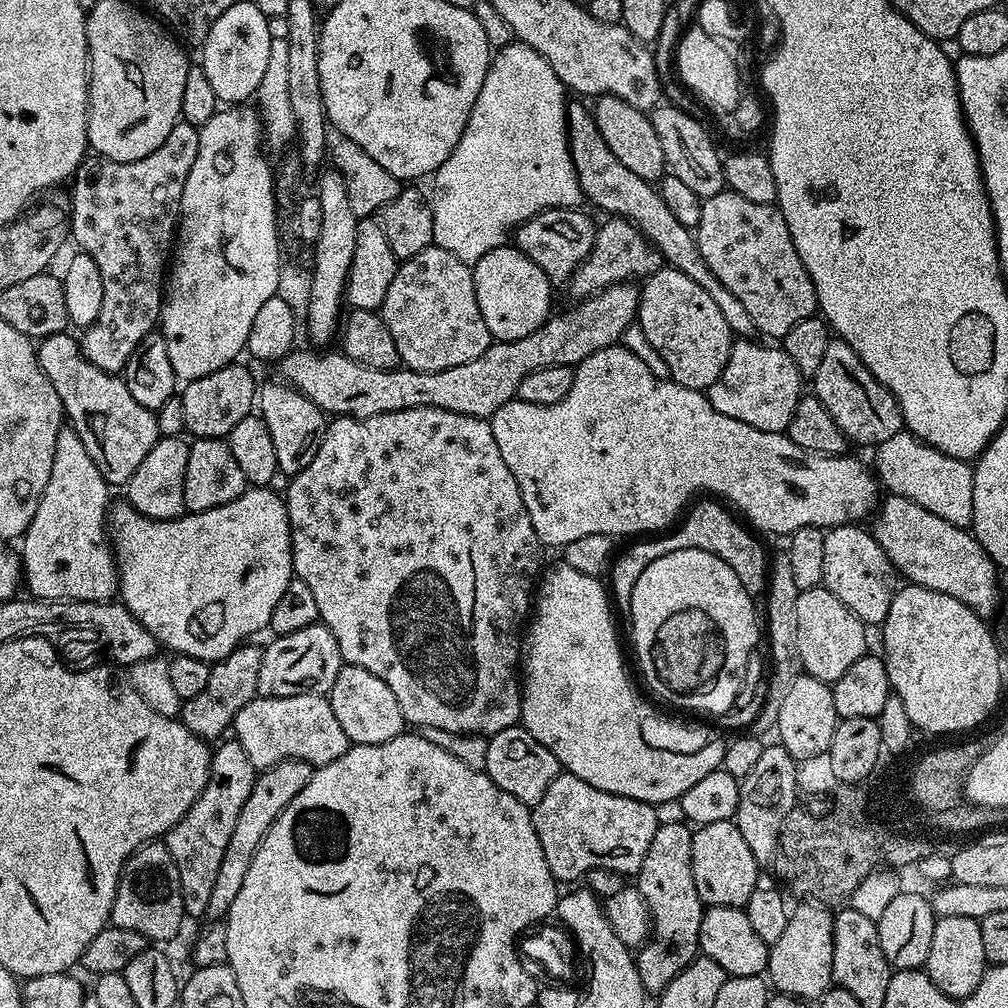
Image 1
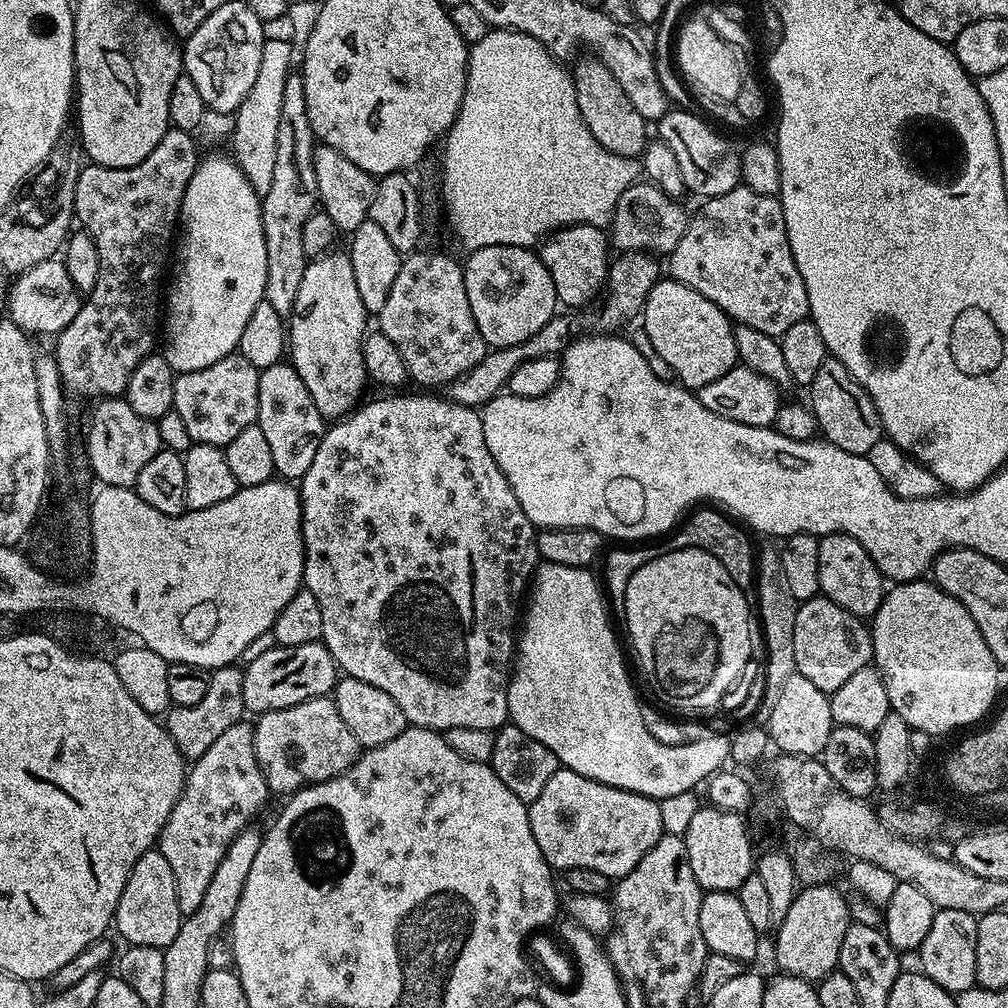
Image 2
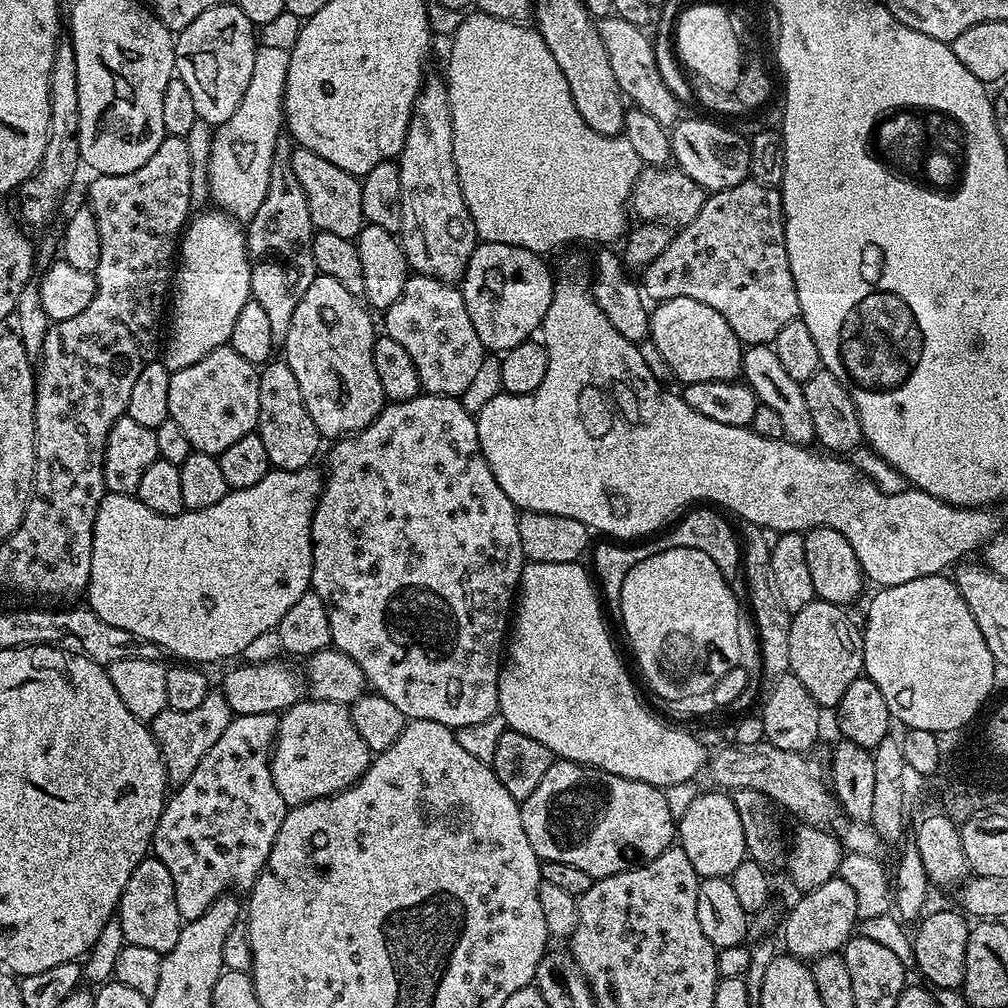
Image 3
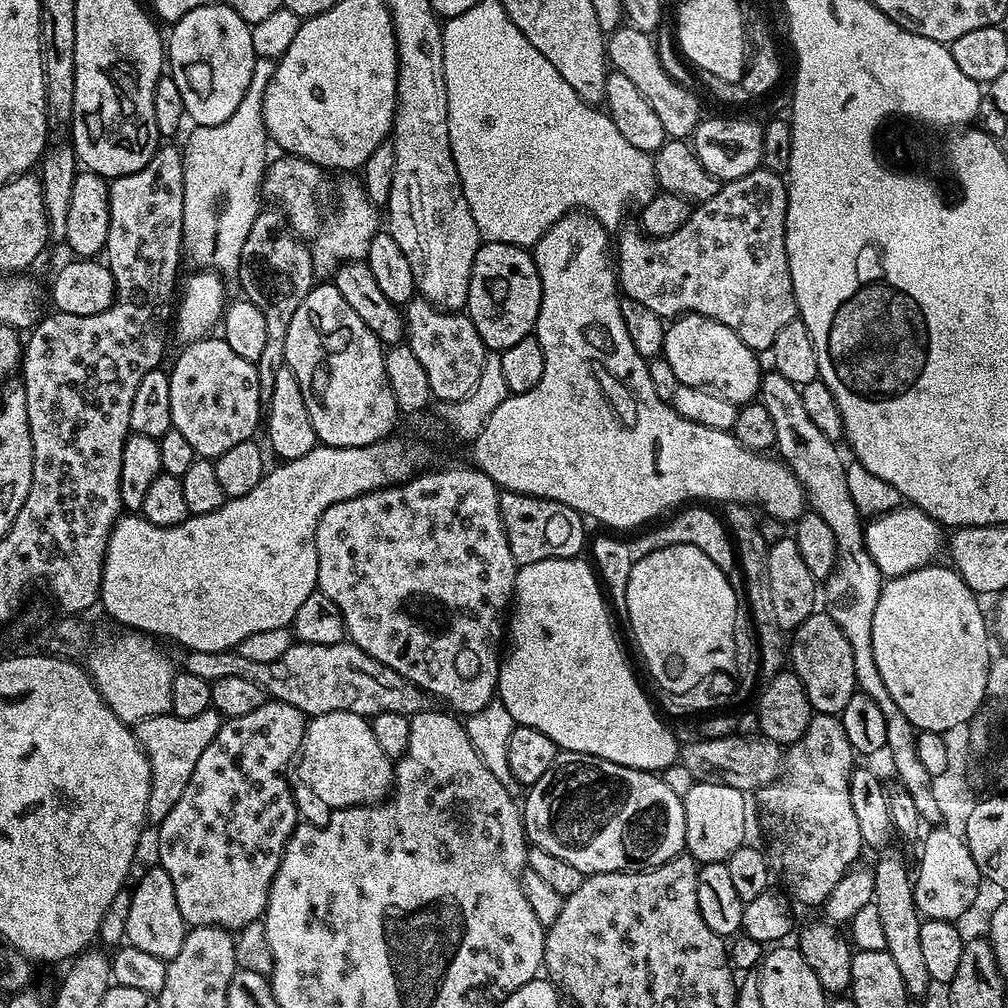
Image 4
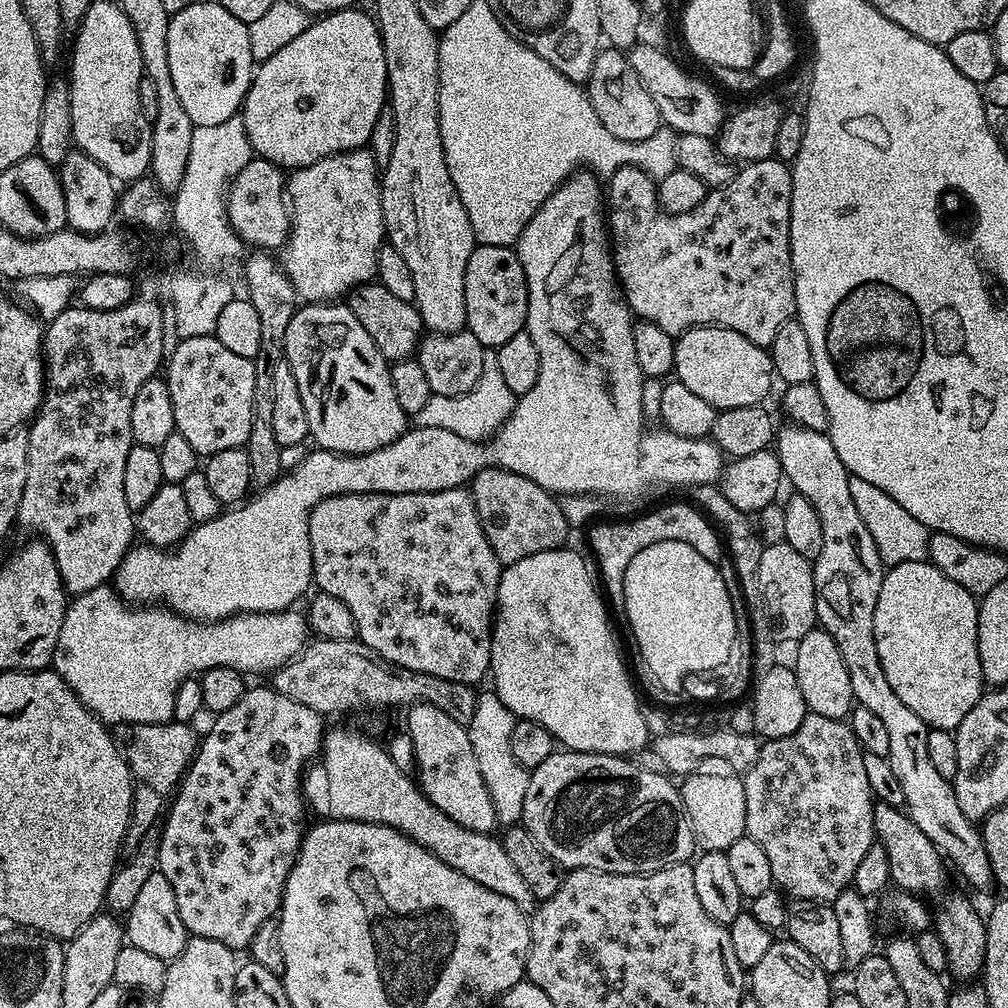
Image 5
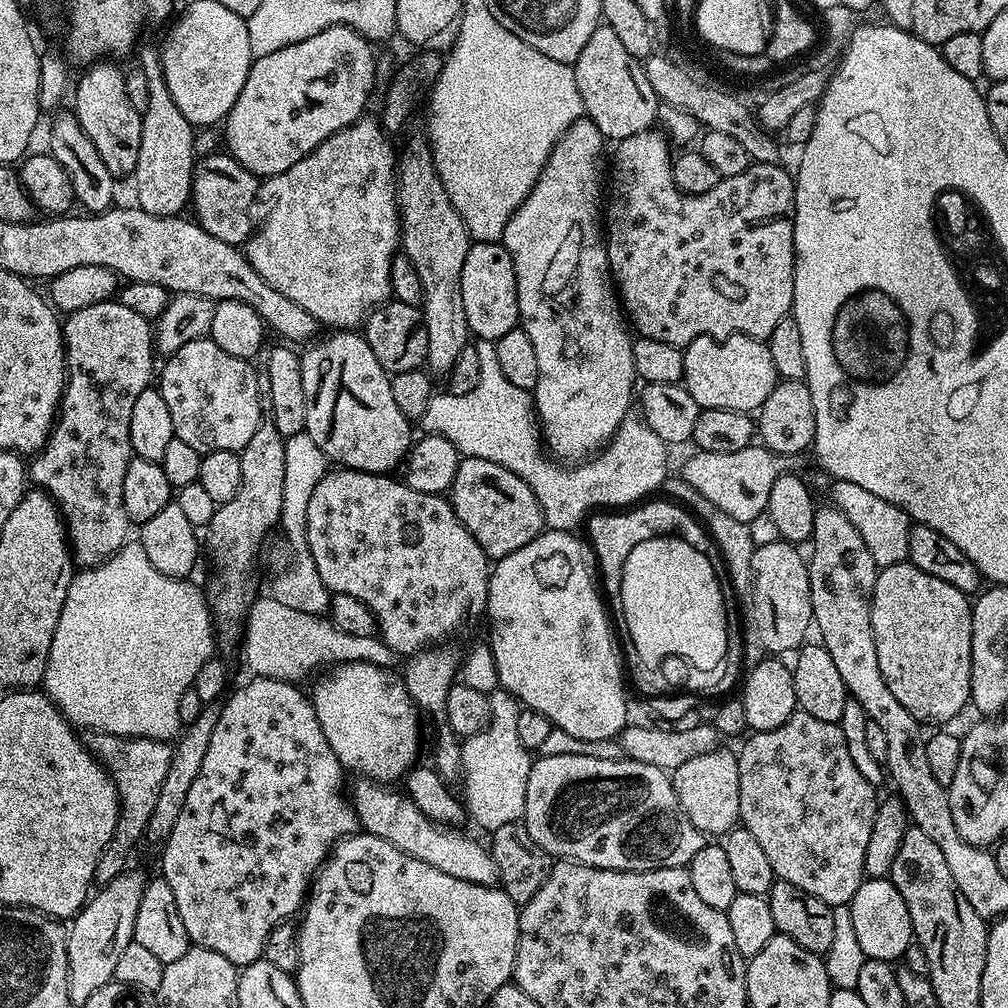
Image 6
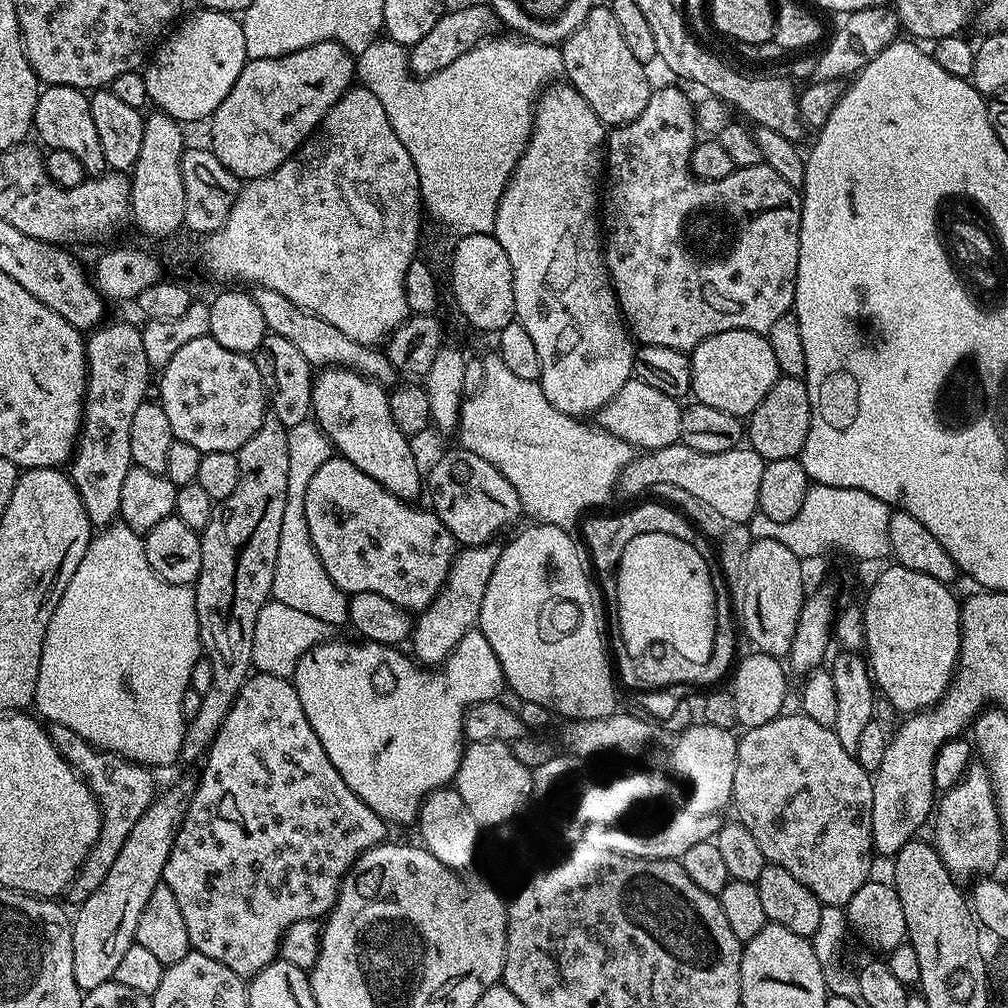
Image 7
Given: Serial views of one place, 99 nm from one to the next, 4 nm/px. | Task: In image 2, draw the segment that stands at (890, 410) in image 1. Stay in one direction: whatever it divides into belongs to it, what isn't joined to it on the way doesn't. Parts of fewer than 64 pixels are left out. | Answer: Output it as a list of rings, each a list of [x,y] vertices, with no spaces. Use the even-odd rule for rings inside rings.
[[[826,359],[822,362],[818,374],[814,374],[814,382],[810,386],[812,400],[810,407],[816,415],[818,432],[828,443],[838,446],[838,450],[846,450],[846,454],[867,456],[870,446],[882,438],[880,415],[876,413],[870,394],[842,366],[842,362]]]

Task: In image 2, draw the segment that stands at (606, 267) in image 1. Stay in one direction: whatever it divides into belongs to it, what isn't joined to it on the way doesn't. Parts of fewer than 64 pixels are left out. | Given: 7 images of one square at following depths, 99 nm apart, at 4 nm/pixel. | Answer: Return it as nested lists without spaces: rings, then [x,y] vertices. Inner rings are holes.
[[[651,182],[631,184],[622,194],[622,198],[618,198],[618,206],[612,215],[611,247],[620,252],[671,254],[688,228],[690,219],[689,213],[684,213],[680,203],[679,199],[666,195],[657,184]]]

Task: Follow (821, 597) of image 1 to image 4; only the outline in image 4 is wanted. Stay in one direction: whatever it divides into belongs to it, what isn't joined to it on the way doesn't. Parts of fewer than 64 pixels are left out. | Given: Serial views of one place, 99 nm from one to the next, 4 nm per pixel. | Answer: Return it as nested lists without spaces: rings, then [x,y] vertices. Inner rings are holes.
[[[823,610],[813,611],[791,633],[790,668],[802,682],[806,698],[816,714],[839,716],[842,710],[846,710],[846,702],[850,702],[858,690],[850,642],[846,642],[846,634],[842,634],[838,622]]]

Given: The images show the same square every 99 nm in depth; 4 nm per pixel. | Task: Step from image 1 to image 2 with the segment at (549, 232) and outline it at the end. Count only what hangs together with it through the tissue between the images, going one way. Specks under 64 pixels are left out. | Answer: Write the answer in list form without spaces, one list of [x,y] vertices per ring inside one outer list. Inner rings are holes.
[[[571,224],[544,237],[538,255],[542,266],[550,270],[550,278],[554,278],[556,299],[563,307],[565,304],[568,308],[580,308],[587,300],[601,295],[608,279],[608,252],[610,253],[609,233],[598,226]]]

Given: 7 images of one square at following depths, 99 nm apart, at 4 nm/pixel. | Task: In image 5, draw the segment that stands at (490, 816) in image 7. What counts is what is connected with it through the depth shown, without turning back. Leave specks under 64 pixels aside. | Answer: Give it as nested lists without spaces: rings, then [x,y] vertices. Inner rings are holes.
[[[494,690],[481,691],[476,697],[474,718],[466,726],[470,746],[474,746],[474,758],[478,761],[478,771],[482,773],[482,782],[486,782],[486,790],[490,790],[490,802],[494,802],[497,821],[504,826],[512,826],[523,817],[526,802],[526,786],[530,775],[518,758],[514,758],[510,750],[510,734],[514,734],[517,717],[498,698]]]

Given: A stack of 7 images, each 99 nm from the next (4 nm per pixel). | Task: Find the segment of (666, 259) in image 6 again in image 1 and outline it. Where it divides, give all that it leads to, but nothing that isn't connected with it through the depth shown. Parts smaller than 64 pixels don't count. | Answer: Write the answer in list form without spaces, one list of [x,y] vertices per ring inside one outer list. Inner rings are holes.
[[[723,190],[704,200],[702,206],[702,222],[694,230],[696,245],[706,262],[706,266],[746,306],[750,318],[754,318],[757,333],[764,338],[776,336],[782,338],[798,326],[806,318],[817,315],[816,291],[814,282],[802,266],[802,258],[798,258],[794,242],[790,238],[790,226],[786,226],[786,218],[780,213],[776,204],[750,202],[750,198],[742,198],[742,194],[731,190]]]

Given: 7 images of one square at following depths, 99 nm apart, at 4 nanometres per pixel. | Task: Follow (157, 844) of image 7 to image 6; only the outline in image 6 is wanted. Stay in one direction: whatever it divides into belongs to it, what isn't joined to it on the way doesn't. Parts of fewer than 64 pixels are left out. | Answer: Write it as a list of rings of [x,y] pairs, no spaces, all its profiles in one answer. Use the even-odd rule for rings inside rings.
[[[125,870],[108,884],[103,885],[88,903],[71,917],[68,934],[68,989],[73,1005],[83,1006],[102,986],[113,983],[114,965],[118,954],[126,950],[134,934],[134,918],[138,918],[138,902],[142,902],[142,890],[146,876],[140,872]]]

